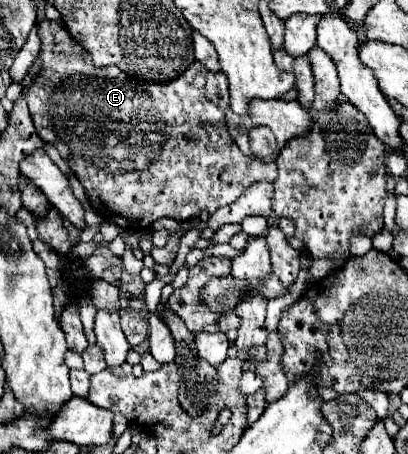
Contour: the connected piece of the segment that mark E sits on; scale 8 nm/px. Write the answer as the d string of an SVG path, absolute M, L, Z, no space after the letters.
M40 22L38 36L42 42L38 52L40 70L26 92L36 132L56 146L104 220L130 232L142 232L164 216L186 222L200 212L214 214L220 206L236 202L250 184L260 180L274 182L278 174L276 164L244 156L228 134L224 110L230 98L228 80L222 72L208 72L202 62L194 62L176 80L152 84L126 76L116 66L96 68L90 54L58 22Z

